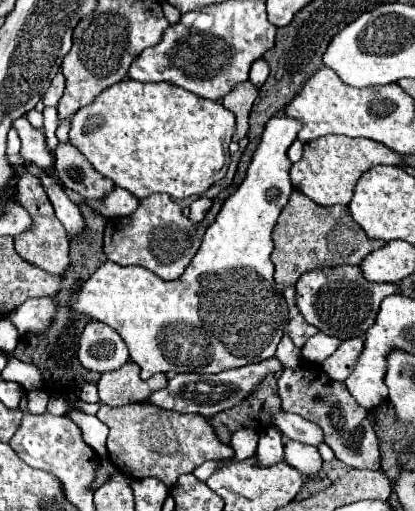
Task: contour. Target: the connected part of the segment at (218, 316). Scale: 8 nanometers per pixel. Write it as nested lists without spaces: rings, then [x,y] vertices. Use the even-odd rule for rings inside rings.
[[[272,117],[266,123],[262,141],[248,165],[246,177],[240,187],[224,201],[216,221],[206,229],[202,247],[194,255],[184,275],[176,281],[164,281],[144,267],[120,267],[112,261],[100,265],[90,279],[82,285],[71,301],[70,308],[78,313],[88,313],[92,319],[110,325],[130,349],[132,361],[140,367],[140,377],[150,379],[156,373],[220,373],[250,363],[260,363],[274,357],[276,347],[286,333],[288,325],[288,303],[282,303],[282,289],[274,283],[272,253],[272,227],[288,197],[292,193],[290,167],[286,151],[296,141],[300,123],[294,119]]]

